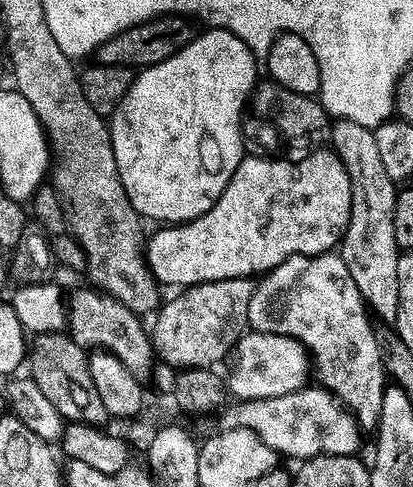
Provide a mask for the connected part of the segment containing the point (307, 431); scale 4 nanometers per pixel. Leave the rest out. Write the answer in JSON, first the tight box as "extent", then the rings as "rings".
{"extent":[221,384,360,460],"rings":[[[307,384],[284,396],[261,398],[251,402],[239,401],[235,410],[230,410],[223,416],[221,429],[256,432],[260,440],[264,440],[264,444],[268,444],[268,448],[275,450],[283,459],[305,460],[321,454],[357,455],[360,446],[357,419],[335,395],[330,395],[333,393],[329,389],[319,386]]]}

